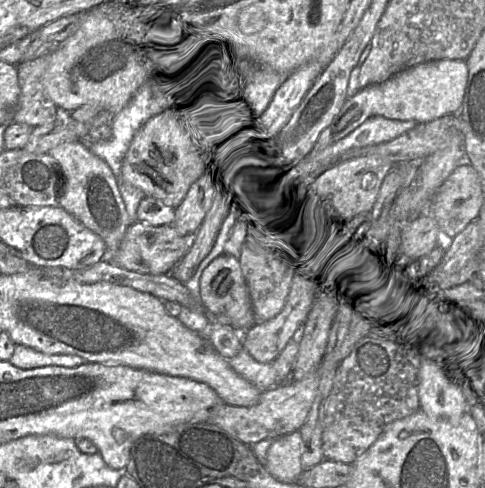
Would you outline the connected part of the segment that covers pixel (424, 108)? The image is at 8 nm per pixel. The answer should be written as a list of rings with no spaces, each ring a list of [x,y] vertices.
[[[440,59],[405,69],[382,83],[361,88],[354,96],[346,98],[338,114],[320,133],[310,153],[304,158],[305,162],[348,135],[371,116],[425,123],[444,115],[459,114],[467,75],[466,59]]]

